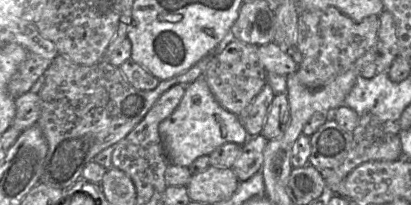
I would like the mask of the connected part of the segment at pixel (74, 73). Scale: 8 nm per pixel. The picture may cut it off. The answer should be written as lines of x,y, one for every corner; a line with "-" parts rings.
57,52
42,75
44,81
38,92
40,116
36,124
48,146
39,183
58,189
71,187
81,178
84,166
100,151
126,137
163,92
176,84
189,85
203,75
212,55
208,54
173,78
159,80
152,90
140,90
126,80
119,67
107,60
81,65

